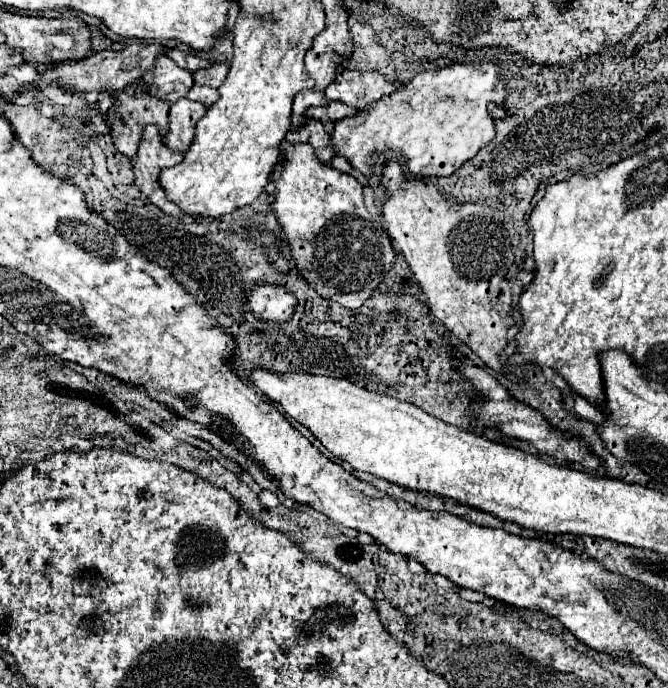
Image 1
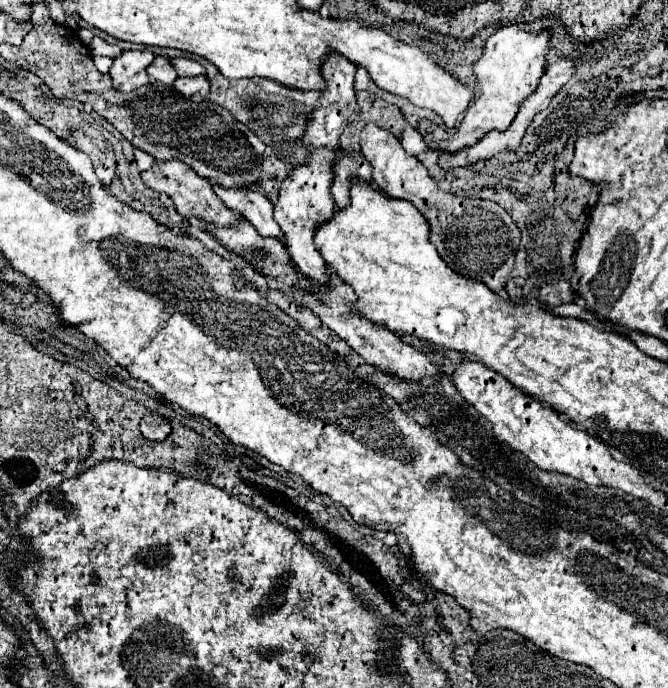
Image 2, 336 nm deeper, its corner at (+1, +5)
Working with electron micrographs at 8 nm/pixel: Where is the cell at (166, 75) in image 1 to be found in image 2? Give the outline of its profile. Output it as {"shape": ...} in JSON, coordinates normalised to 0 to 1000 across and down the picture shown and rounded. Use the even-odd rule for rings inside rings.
{"shape":[[[183,74],[171,83],[171,92],[162,103],[174,132],[201,132],[213,124],[222,124],[219,97],[231,89],[225,74]]]}

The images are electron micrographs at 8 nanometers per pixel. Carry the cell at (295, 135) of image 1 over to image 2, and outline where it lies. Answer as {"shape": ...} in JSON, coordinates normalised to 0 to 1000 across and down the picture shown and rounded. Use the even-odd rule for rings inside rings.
{"shape":[[[506,219],[503,237],[500,237],[497,283],[503,289],[503,298],[512,304],[518,304],[521,292],[524,292],[524,286],[521,286],[524,257],[554,266],[557,263],[557,243],[551,240],[551,234],[545,234],[542,222],[536,222],[536,219]]]}

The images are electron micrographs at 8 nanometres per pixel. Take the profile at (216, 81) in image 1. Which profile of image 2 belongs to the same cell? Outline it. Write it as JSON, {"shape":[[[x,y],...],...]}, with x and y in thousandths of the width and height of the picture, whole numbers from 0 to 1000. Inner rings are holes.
{"shape":[[[272,83],[272,86],[257,86],[257,97],[263,100],[266,112],[275,112],[275,109],[290,112],[290,109],[305,109],[305,106],[308,106],[305,97],[302,97],[296,89],[278,86],[278,83]]]}

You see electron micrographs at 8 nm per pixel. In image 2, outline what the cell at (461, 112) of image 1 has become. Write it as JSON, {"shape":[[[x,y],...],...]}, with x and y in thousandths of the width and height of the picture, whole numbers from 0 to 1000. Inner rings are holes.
{"shape":[[[760,36],[746,42],[725,68],[725,80],[710,92],[710,109],[716,112],[719,135],[710,144],[710,150],[701,156],[686,190],[680,188],[662,188],[644,176],[629,176],[626,190],[635,199],[635,208],[644,217],[662,217],[671,222],[680,222],[692,214],[710,211],[725,199],[731,190],[746,188],[754,190],[769,176],[778,147],[784,141],[796,138],[802,132],[808,112],[817,106],[817,77],[823,71],[823,42],[814,42],[811,48],[790,48],[778,42],[775,36]]]}

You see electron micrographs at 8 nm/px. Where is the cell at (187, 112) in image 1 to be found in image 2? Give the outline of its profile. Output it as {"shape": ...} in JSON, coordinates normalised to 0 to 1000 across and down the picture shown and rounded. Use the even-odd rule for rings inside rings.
{"shape":[[[320,269],[320,275],[344,304],[356,304],[362,310],[380,327],[380,333],[389,336],[389,342],[419,347],[425,356],[425,339],[407,313],[407,295],[392,281],[332,275],[329,269]]]}

